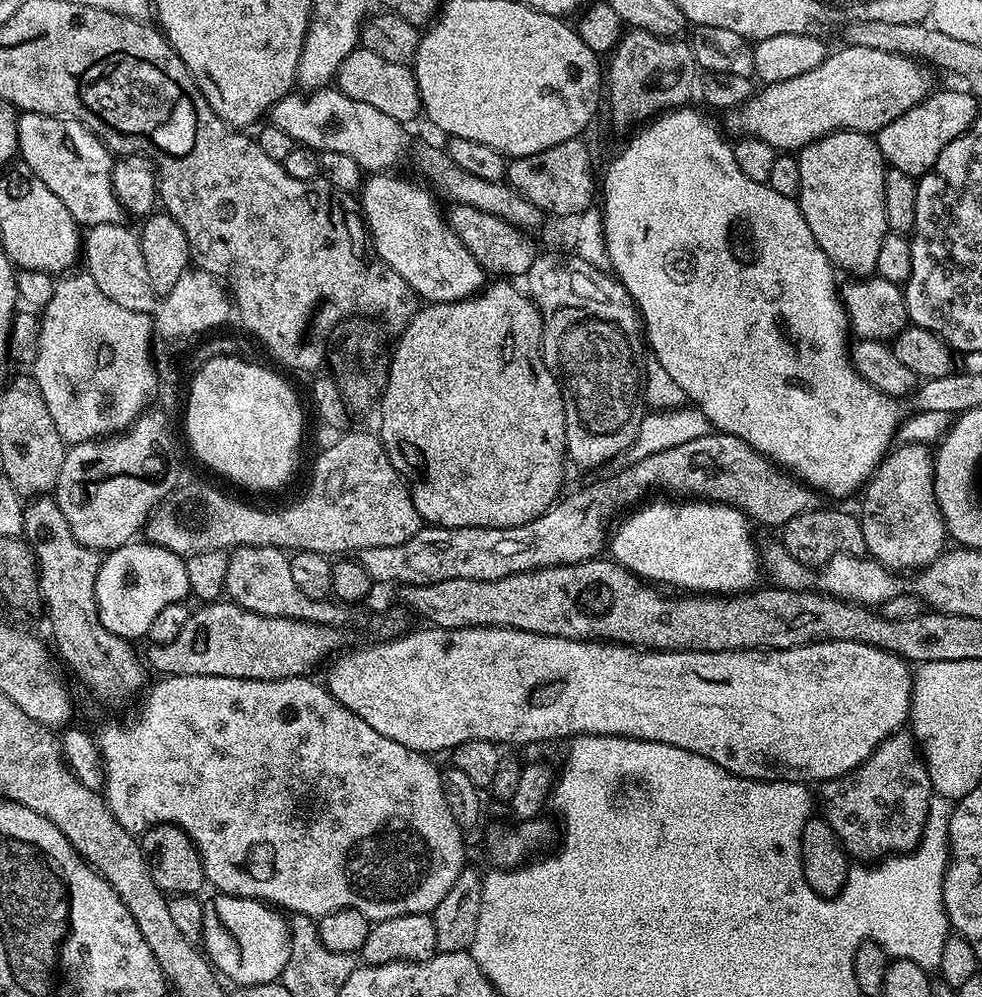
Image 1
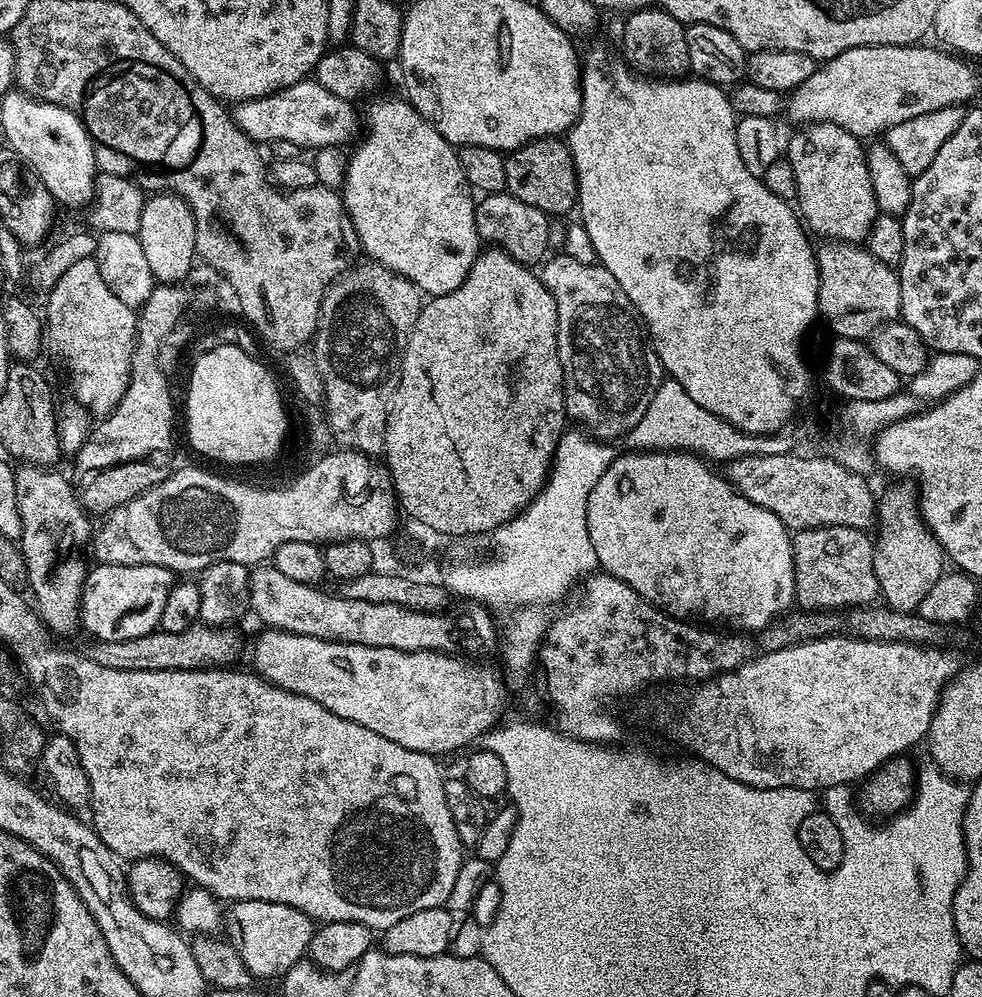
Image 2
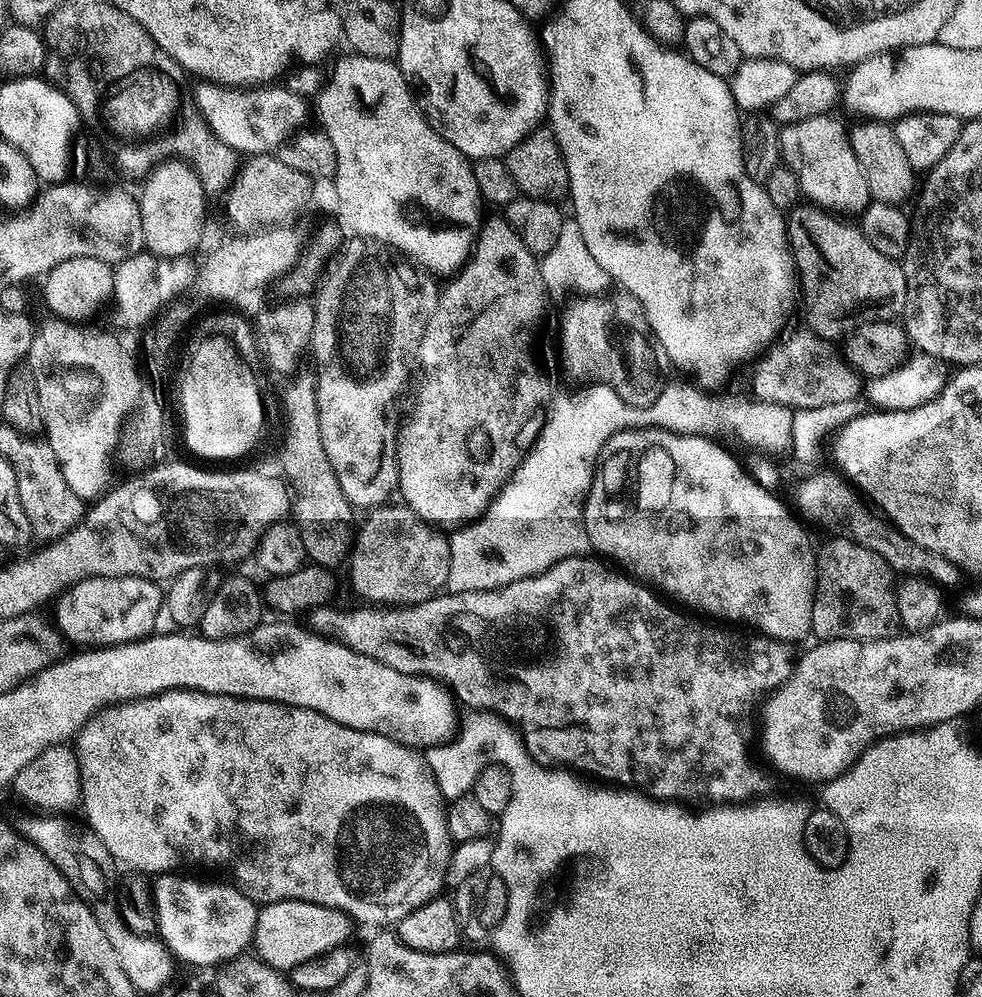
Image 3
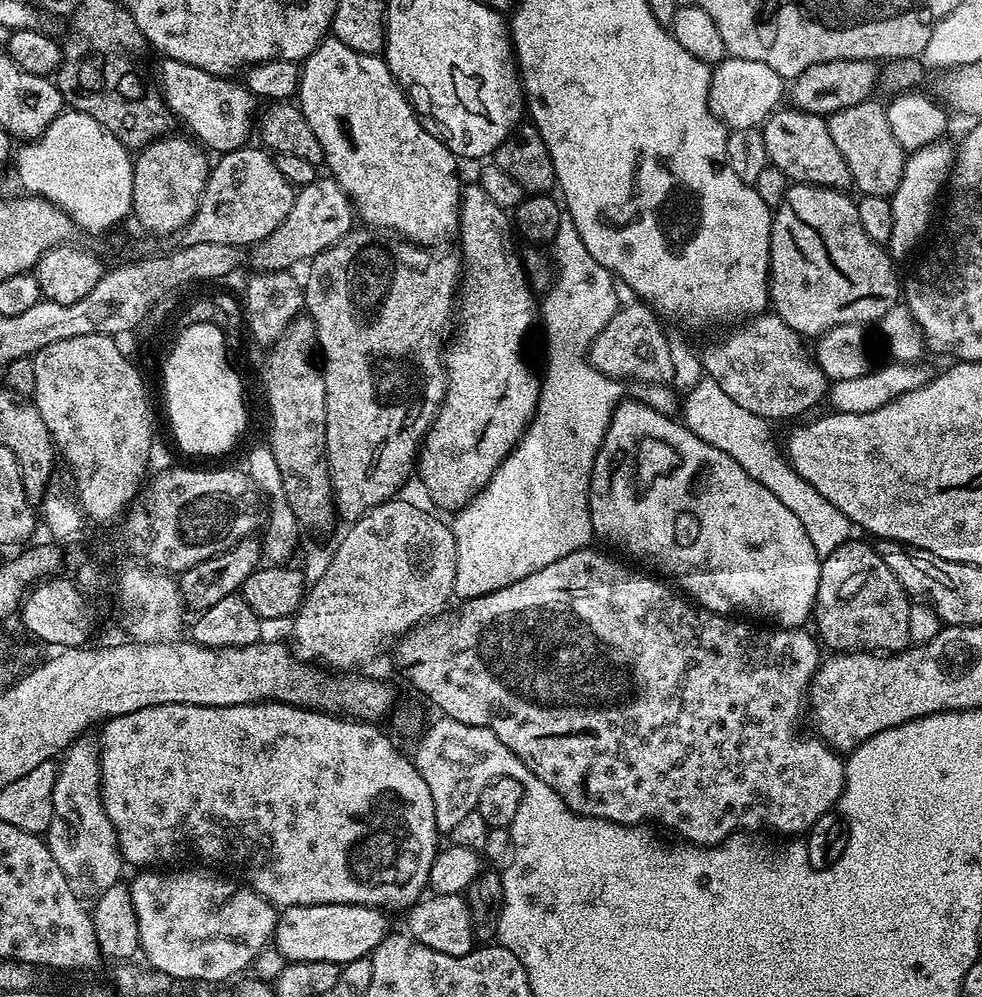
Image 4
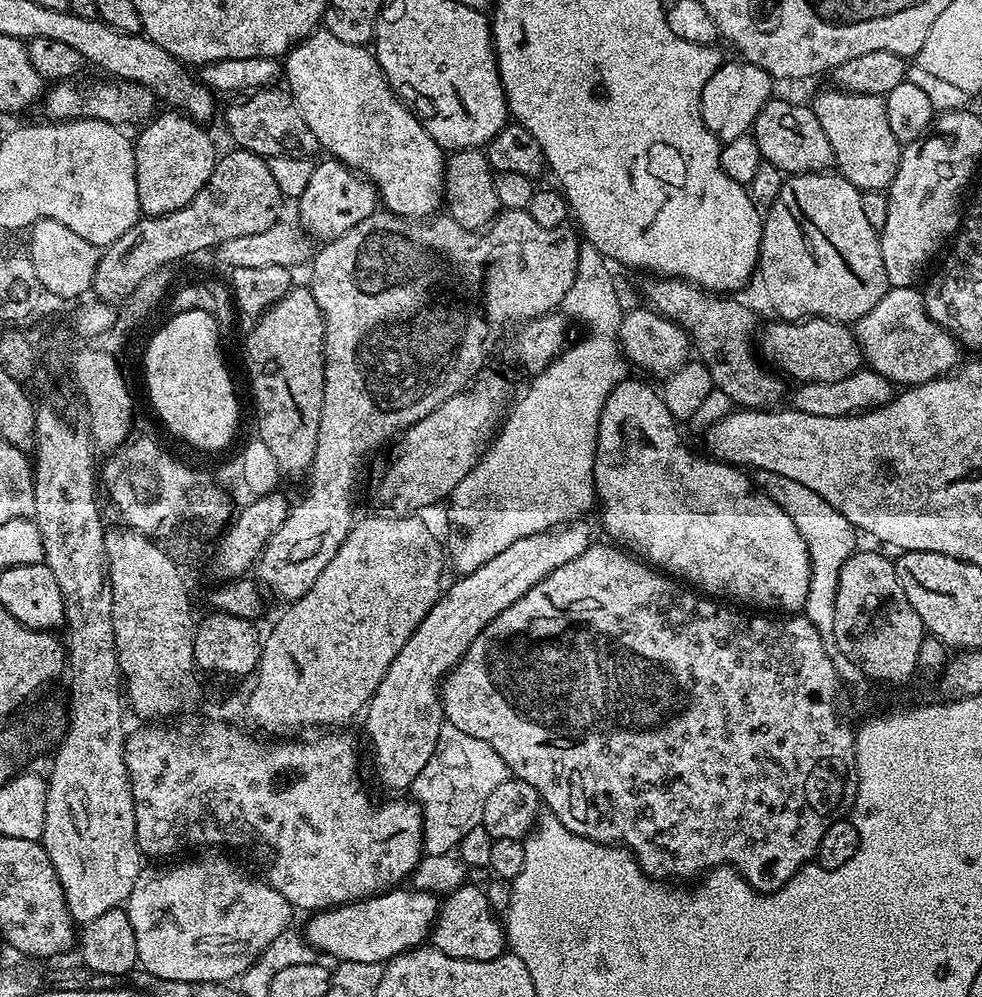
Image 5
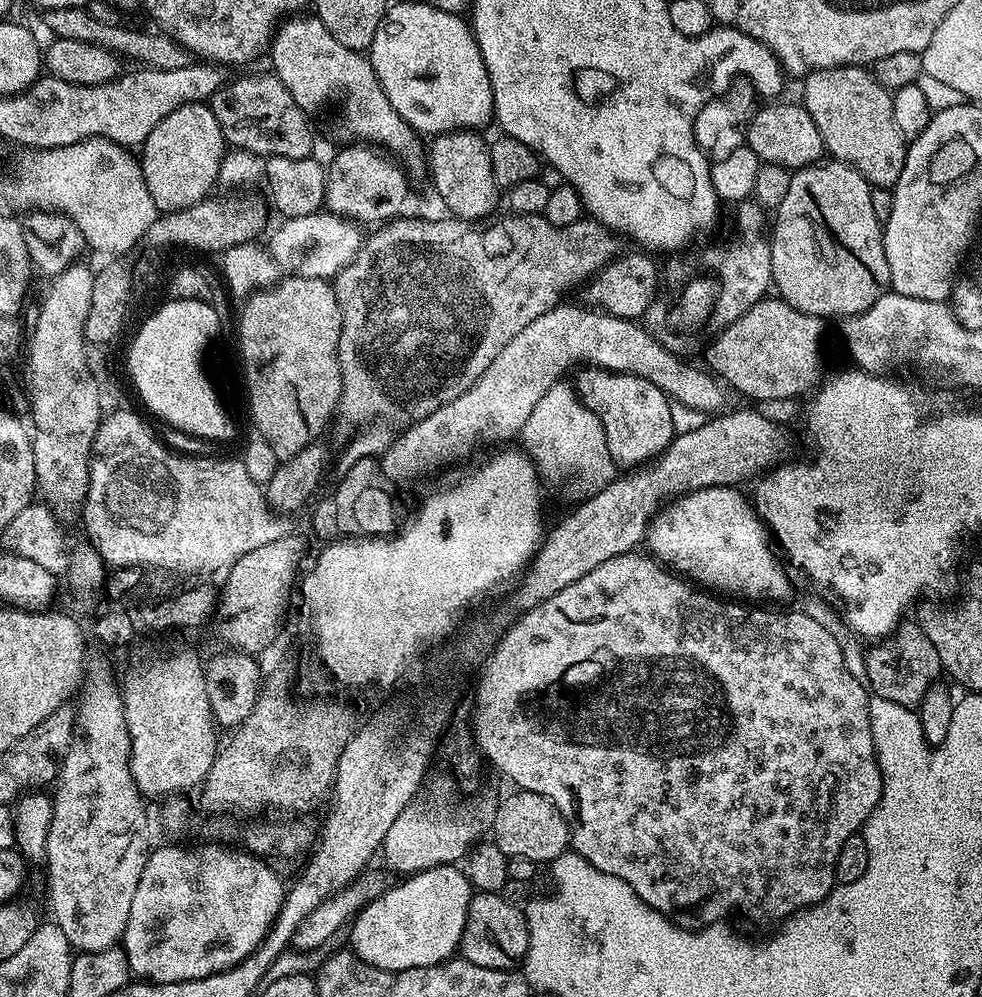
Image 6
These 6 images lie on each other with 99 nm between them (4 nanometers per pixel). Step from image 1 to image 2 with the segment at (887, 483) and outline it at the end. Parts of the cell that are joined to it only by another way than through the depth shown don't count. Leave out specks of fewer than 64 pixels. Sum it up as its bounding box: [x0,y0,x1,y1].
[874,482,946,612]

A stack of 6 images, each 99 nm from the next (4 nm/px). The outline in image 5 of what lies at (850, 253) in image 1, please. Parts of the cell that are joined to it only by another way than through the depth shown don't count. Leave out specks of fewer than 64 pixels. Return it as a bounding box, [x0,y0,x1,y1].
[754,98,833,174]

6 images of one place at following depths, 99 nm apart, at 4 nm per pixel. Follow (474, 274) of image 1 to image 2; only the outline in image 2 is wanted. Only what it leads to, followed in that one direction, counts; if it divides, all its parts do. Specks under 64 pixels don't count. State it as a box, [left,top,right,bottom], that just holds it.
[342,96,482,297]

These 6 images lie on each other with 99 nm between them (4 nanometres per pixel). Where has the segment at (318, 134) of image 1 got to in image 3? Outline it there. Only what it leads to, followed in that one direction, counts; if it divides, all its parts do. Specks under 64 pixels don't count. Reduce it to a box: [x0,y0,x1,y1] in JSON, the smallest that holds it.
[194,82,310,157]

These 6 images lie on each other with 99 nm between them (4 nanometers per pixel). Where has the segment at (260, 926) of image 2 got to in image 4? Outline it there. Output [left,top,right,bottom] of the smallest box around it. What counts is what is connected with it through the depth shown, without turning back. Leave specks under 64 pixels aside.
[274,904,389,964]

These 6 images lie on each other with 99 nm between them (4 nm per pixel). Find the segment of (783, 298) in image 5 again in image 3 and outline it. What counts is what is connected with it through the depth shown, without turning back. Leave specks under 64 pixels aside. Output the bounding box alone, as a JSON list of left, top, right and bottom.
[786,206,906,342]

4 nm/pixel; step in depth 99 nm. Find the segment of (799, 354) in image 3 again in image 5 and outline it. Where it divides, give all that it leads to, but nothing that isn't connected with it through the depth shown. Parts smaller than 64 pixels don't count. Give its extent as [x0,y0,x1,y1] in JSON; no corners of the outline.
[644,278,784,410]

